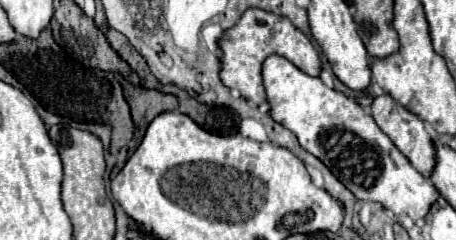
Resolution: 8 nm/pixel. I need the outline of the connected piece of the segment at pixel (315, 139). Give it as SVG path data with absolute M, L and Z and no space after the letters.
M276 54L266 58L262 78L272 118L292 130L302 148L320 158L356 198L380 202L392 214L406 214L414 222L426 218L440 192L426 176L412 168L408 158L378 128L374 118L354 100L330 90L320 78L304 74Z

